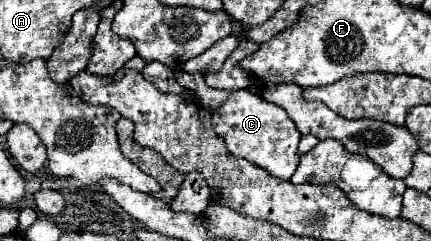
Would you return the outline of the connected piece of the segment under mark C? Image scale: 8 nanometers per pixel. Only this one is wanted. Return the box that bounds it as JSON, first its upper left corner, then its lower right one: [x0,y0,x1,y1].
[213,89,301,179]

